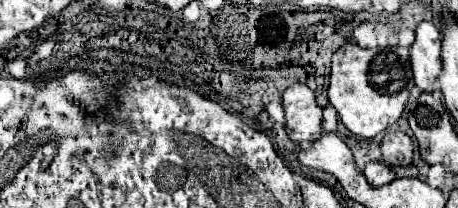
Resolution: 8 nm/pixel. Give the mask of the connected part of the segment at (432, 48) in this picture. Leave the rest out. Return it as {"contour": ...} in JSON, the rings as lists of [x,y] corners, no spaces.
{"contour":[[[422,22],[416,28],[416,42],[410,48],[410,62],[414,70],[414,80],[420,92],[434,92],[434,82],[442,70],[440,58],[442,38],[432,22]]]}

